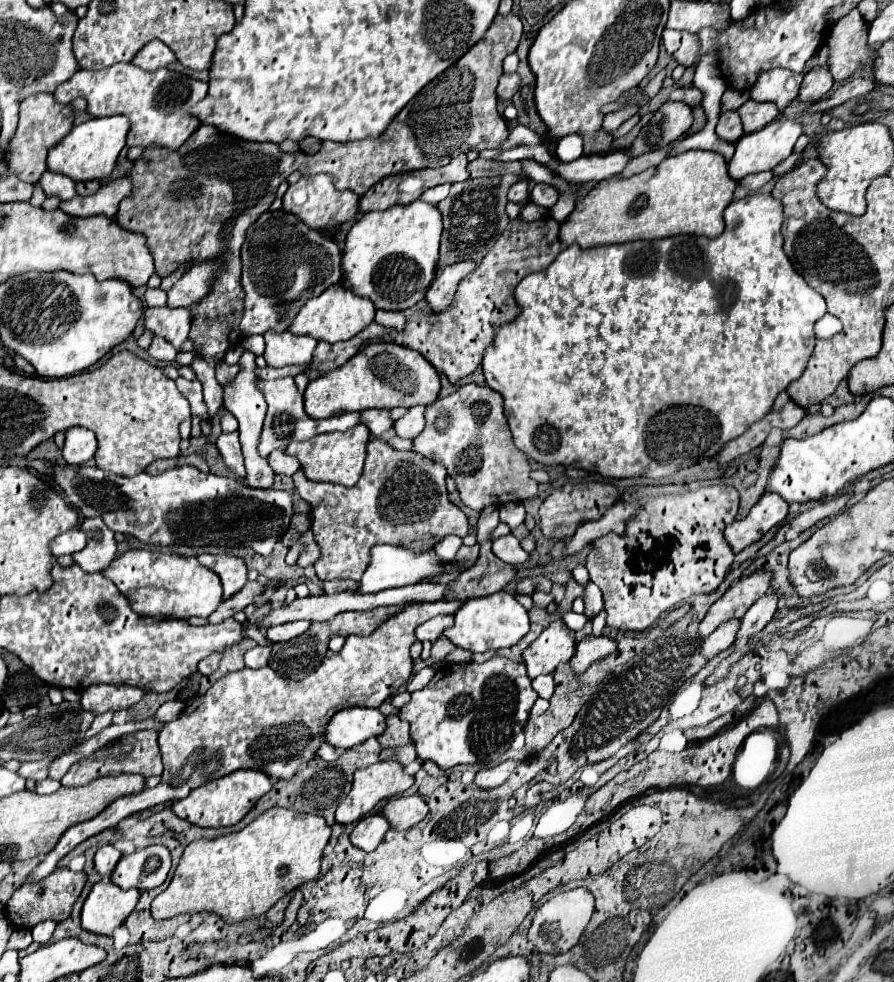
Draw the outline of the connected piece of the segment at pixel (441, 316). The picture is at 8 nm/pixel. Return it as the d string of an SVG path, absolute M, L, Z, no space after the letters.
M520 218L512 220L508 224L508 230L498 238L494 248L484 256L480 266L464 278L464 284L460 284L460 290L456 292L454 302L444 312L414 312L408 320L402 332L396 332L394 328L384 328L376 322L366 326L364 332L360 332L356 338L340 342L340 344L328 344L318 342L312 362L304 366L286 366L286 368L256 368L256 374L262 380L274 380L284 376L296 376L304 370L318 370L318 372L330 372L346 364L352 356L356 356L364 344L370 344L374 340L392 340L400 346L408 346L416 352L420 352L438 372L446 374L450 384L458 384L458 380L470 376L480 364L482 356L492 342L492 334L498 326L514 320L520 314L520 306L514 300L514 288L520 284L520 280L532 272L546 270L546 266L560 254L562 244L558 240L560 224L556 220L536 220L536 222L524 222Z

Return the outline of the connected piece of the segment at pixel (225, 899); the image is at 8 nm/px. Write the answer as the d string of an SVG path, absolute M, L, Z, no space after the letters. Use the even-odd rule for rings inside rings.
M270 808L260 816L256 816L246 828L238 832L216 836L212 840L208 838L194 840L192 844L186 846L170 886L154 898L152 916L156 920L166 920L184 912L188 914L214 912L224 922L242 922L248 918L262 916L288 892L296 890L308 880L314 880L320 874L322 850L328 844L328 838L330 838L330 826L320 816L300 814L286 808Z

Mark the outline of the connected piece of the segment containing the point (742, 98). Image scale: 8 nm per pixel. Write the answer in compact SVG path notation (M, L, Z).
M728 88L722 96L722 102L720 102L720 112L730 112L730 110L738 110L746 100L750 100L750 94L748 92L740 92L740 90L734 90L734 88Z

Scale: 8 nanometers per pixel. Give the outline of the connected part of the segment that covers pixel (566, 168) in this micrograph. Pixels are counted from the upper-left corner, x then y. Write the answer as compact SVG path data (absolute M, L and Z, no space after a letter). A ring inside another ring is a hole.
M546 144L532 146L532 160L550 168L558 176L562 176L568 182L574 184L586 184L586 182L600 182L608 176L616 176L624 170L624 166L630 162L630 156L622 150L612 150L606 154L590 154L580 156L574 162L562 162L558 156L554 156Z

